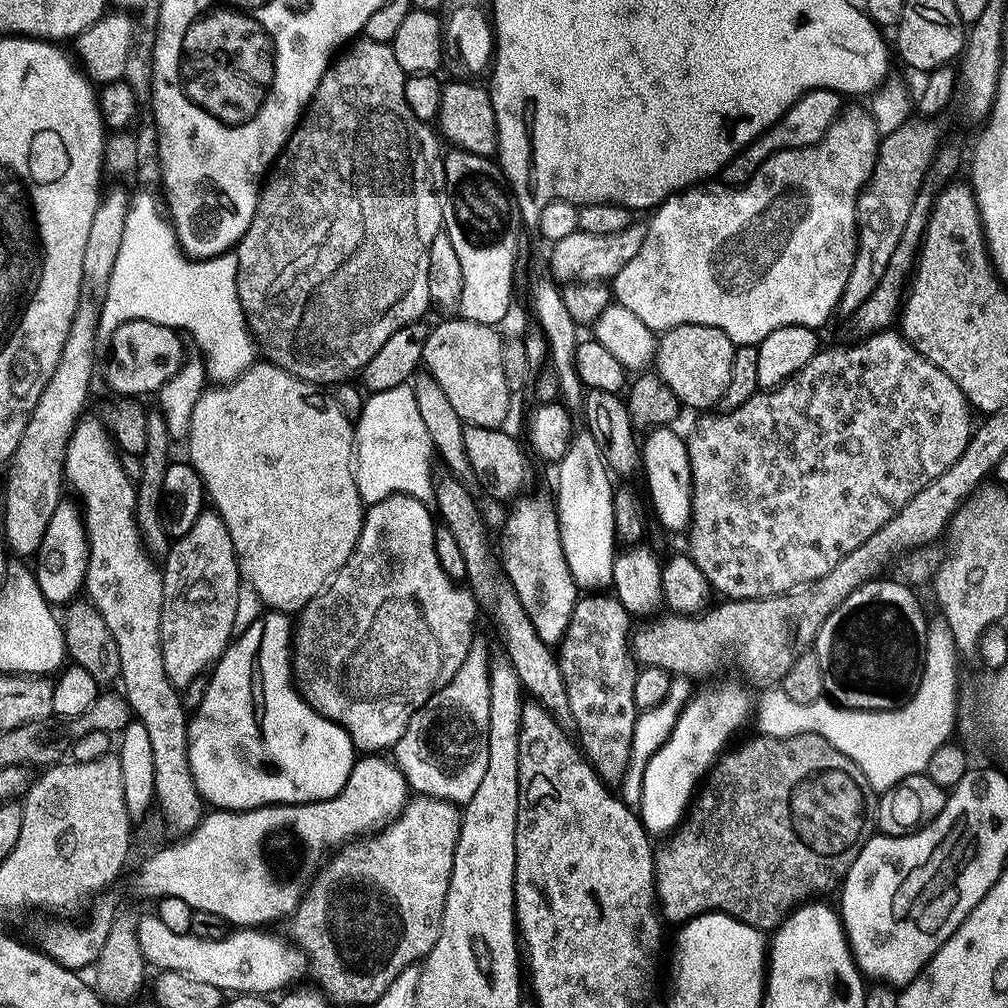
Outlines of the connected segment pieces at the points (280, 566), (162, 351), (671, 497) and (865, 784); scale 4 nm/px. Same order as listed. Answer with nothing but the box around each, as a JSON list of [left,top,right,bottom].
[[186,362,366,614],[104,320,182,397],[640,427,692,529],[654,733,876,930]]

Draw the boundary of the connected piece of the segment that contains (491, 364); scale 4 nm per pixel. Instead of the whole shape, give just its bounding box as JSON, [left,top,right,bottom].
[423,318,514,428]

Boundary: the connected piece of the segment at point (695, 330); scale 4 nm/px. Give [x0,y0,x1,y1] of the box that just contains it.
[654,324,736,410]

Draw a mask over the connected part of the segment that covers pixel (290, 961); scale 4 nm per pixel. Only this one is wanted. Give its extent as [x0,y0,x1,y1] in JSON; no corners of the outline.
[136,914,306,995]

